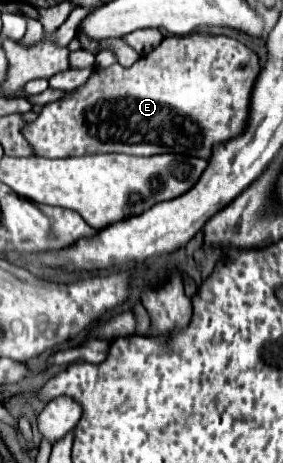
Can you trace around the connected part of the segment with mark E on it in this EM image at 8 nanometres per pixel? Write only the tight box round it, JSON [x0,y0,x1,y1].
[24,33,262,159]

